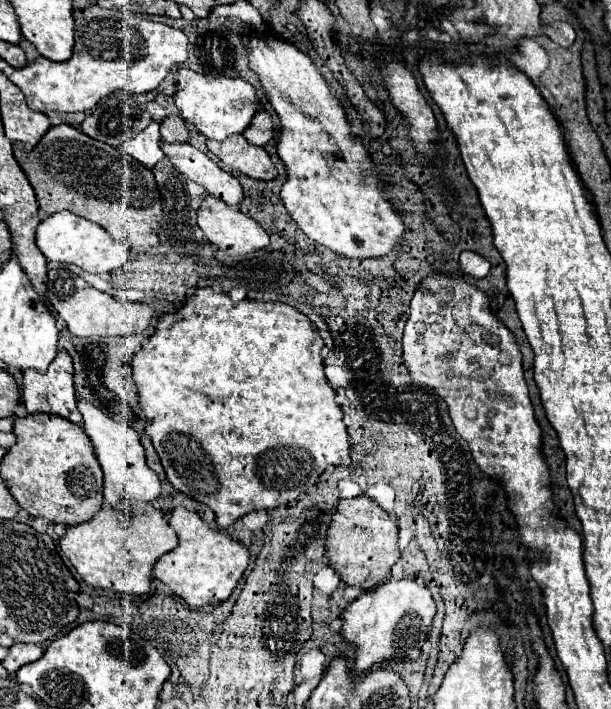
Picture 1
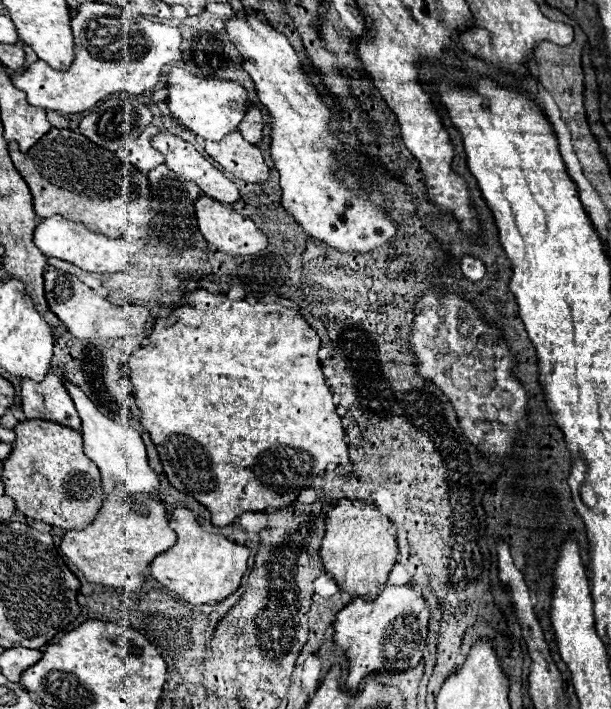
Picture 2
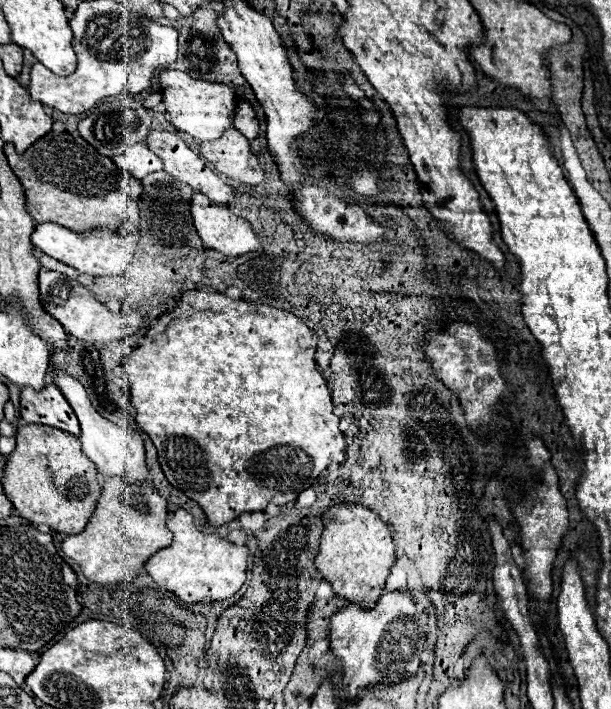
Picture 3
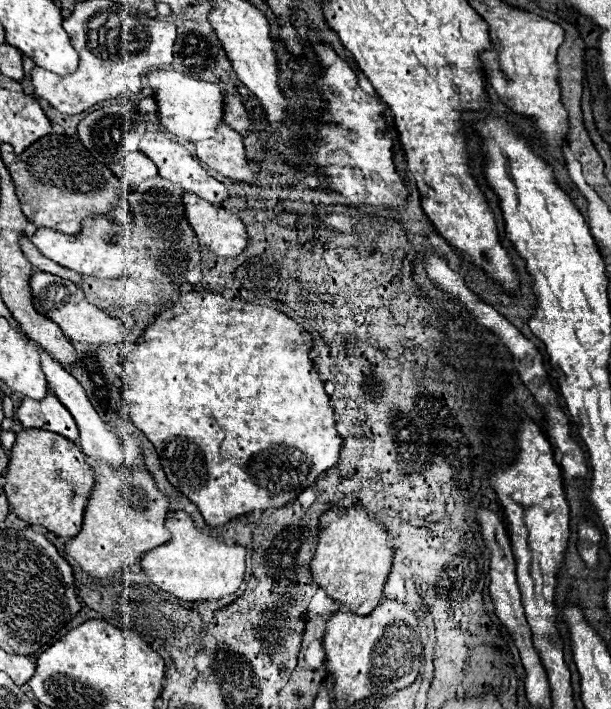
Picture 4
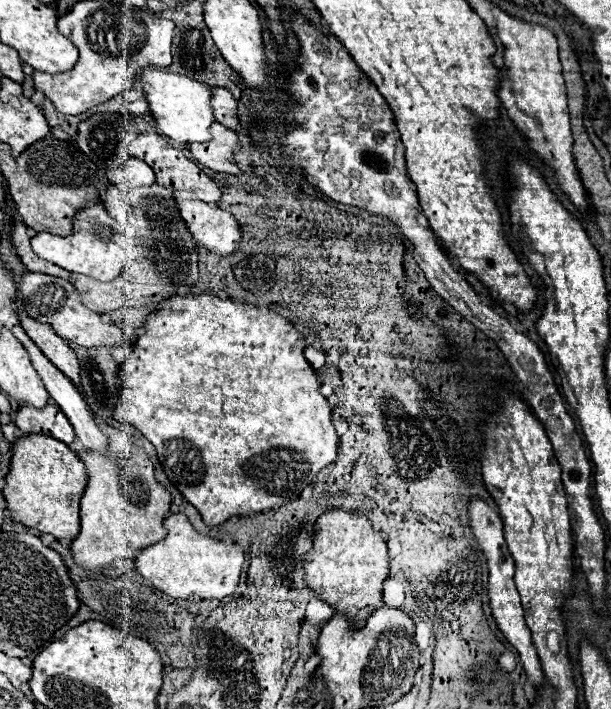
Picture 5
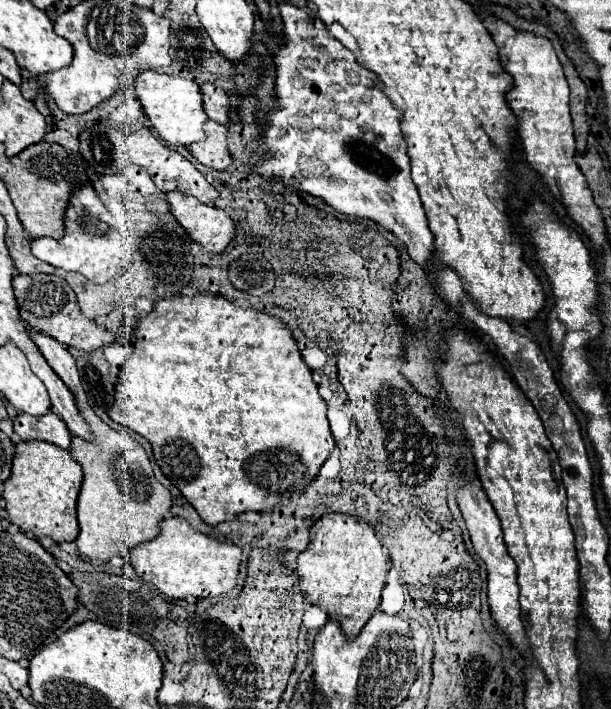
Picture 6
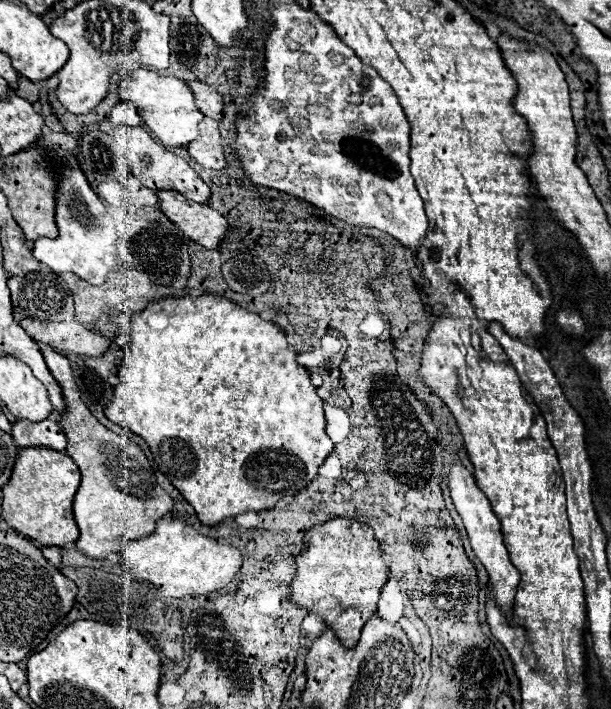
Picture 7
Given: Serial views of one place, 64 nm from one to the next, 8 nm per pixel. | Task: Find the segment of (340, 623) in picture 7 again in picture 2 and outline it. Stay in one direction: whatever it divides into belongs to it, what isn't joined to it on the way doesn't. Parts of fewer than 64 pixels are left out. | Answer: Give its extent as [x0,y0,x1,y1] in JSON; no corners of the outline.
[320,498,398,598]

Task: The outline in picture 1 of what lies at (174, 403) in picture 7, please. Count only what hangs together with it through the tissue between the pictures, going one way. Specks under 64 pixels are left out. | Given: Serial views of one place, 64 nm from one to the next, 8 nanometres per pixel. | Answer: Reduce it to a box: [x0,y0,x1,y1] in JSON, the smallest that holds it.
[132,288,350,528]

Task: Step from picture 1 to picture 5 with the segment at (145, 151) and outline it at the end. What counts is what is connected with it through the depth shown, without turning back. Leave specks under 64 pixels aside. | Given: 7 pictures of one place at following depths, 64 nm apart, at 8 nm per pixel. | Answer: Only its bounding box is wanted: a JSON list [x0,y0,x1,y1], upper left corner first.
[108,156,156,192]

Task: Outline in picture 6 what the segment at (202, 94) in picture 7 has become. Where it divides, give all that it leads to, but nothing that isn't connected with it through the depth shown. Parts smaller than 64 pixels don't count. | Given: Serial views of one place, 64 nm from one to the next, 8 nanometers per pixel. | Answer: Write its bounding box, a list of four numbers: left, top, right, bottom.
[200,84,230,126]

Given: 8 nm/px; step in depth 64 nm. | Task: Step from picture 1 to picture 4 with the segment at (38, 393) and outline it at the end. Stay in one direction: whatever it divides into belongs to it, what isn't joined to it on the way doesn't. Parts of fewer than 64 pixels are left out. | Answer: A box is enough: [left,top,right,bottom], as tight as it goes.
[16,392,78,440]

